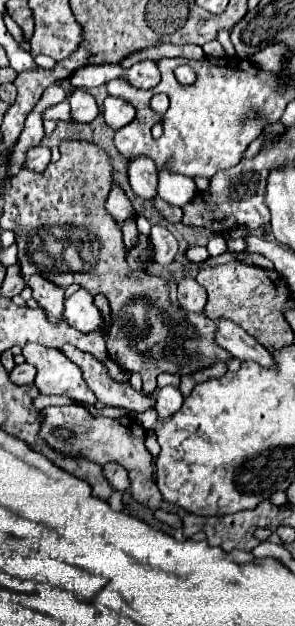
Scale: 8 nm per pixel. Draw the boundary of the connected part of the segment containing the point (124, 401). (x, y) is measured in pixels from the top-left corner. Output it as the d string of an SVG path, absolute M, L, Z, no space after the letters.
M63 346L61 348L63 354L67 354L67 358L71 358L83 372L83 380L87 382L87 386L93 390L93 394L97 396L97 400L105 406L121 406L133 412L145 412L149 408L155 406L155 398L153 396L145 396L135 392L129 384L119 384L115 380L109 378L107 368L95 360L91 354L77 350L75 346Z

